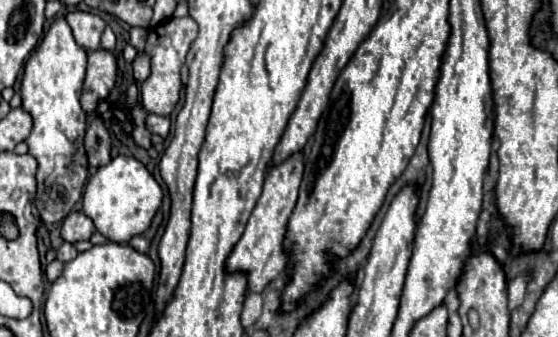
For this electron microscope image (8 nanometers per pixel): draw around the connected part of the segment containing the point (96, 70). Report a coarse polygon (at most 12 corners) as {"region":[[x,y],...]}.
{"region":[[111,50],[89,52],[81,94],[93,112],[115,88],[117,56]]}

